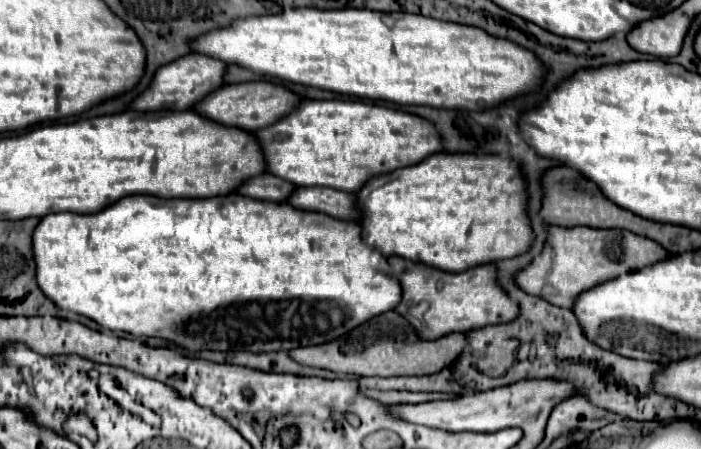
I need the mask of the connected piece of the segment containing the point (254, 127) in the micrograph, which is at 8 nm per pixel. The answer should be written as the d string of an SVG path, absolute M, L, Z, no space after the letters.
M250 81L250 83L238 83L238 85L224 85L218 91L210 93L194 109L218 123L240 127L246 131L258 131L258 127L268 127L268 123L274 123L274 119L282 119L282 115L288 113L290 107L294 107L294 103L300 103L300 101L302 97L284 85L270 83L270 81Z

